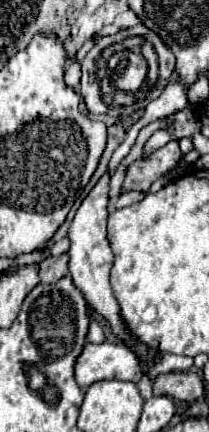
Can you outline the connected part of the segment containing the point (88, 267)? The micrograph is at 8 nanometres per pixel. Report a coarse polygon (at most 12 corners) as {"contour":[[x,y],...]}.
{"contour":[[110,173],[78,207],[68,267],[90,307],[146,361],[118,315],[106,239]]}

